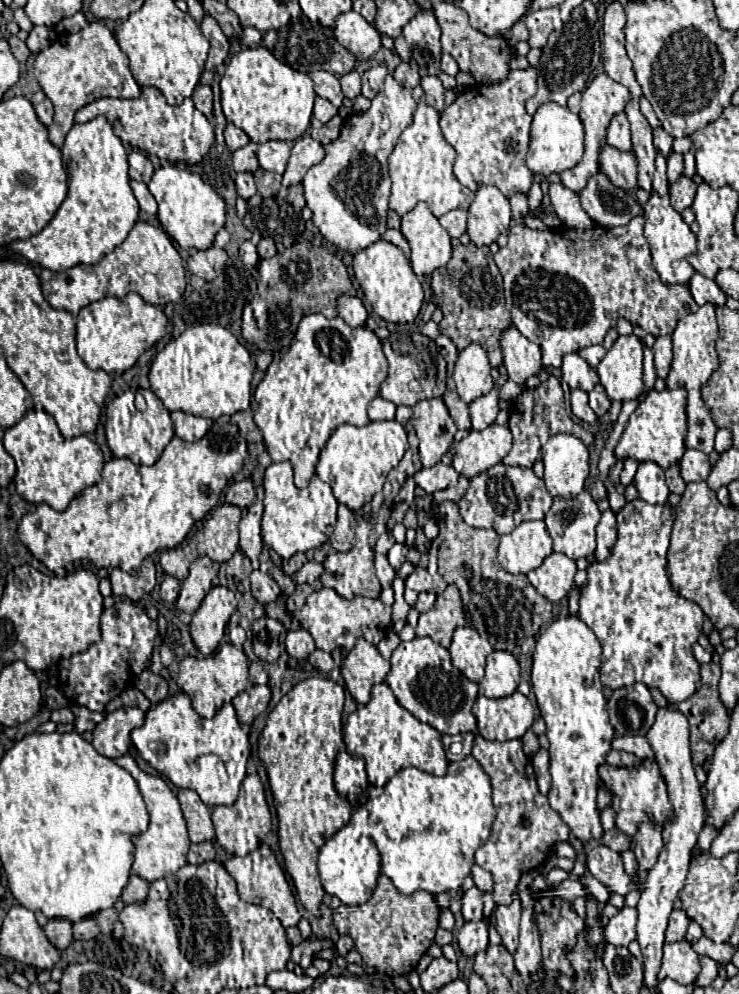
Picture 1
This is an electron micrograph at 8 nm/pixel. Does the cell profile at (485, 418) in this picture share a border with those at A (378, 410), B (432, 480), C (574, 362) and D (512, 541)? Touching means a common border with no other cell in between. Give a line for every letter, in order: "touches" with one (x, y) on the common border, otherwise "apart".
A: apart
B: apart
C: apart
D: apart

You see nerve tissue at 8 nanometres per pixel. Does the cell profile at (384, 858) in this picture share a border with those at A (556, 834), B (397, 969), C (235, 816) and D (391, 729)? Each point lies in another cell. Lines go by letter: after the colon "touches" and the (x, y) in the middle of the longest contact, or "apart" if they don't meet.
A: touches (492, 803)
B: touches (394, 887)
C: apart
D: touches (421, 770)

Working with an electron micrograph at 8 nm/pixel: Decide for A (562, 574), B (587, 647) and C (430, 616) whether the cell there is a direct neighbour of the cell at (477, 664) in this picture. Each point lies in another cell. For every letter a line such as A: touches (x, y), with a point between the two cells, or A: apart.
A: apart
B: apart
C: touches (452, 634)

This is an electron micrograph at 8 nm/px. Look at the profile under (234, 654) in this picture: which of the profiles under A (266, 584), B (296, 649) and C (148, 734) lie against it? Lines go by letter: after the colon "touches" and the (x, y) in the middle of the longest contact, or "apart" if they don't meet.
A: apart
B: apart
C: touches (196, 711)

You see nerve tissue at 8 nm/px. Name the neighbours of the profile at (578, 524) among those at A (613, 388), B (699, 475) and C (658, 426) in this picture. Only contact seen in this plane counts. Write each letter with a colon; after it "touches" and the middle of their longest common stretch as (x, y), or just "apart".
A: apart
B: apart
C: apart

